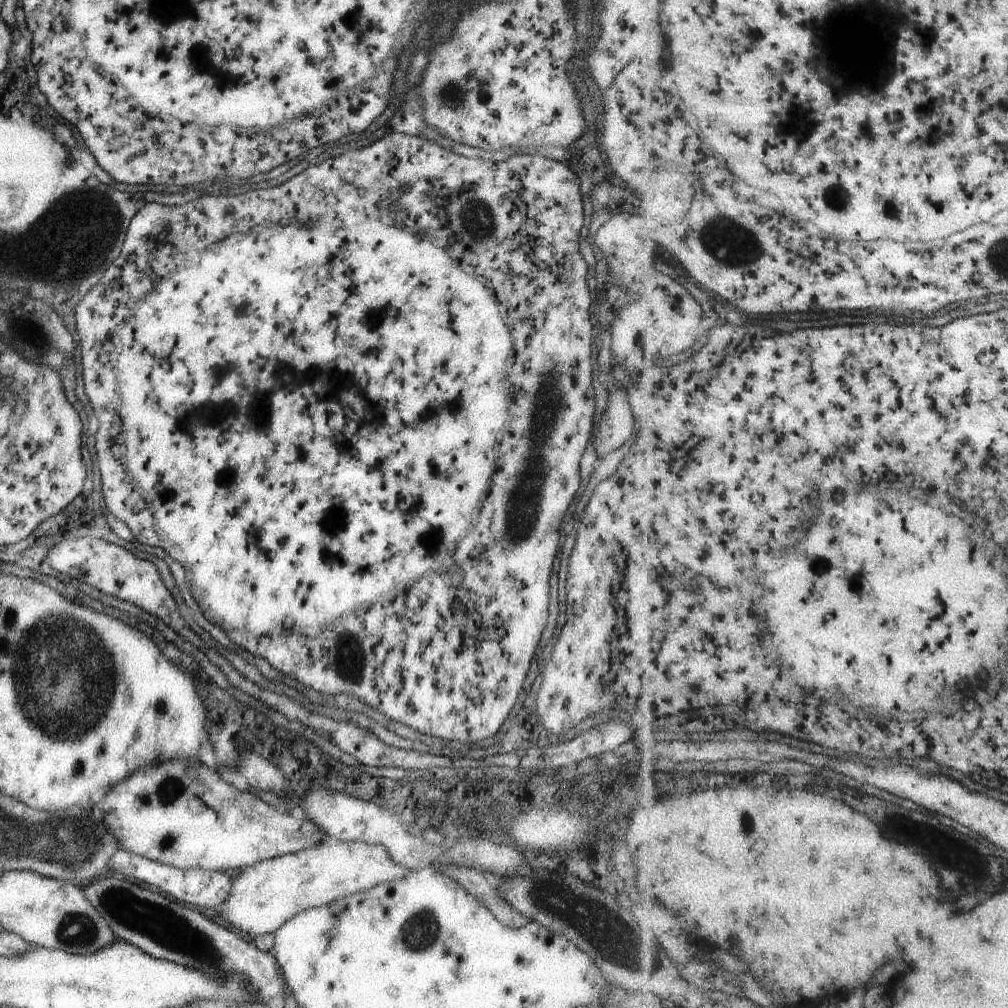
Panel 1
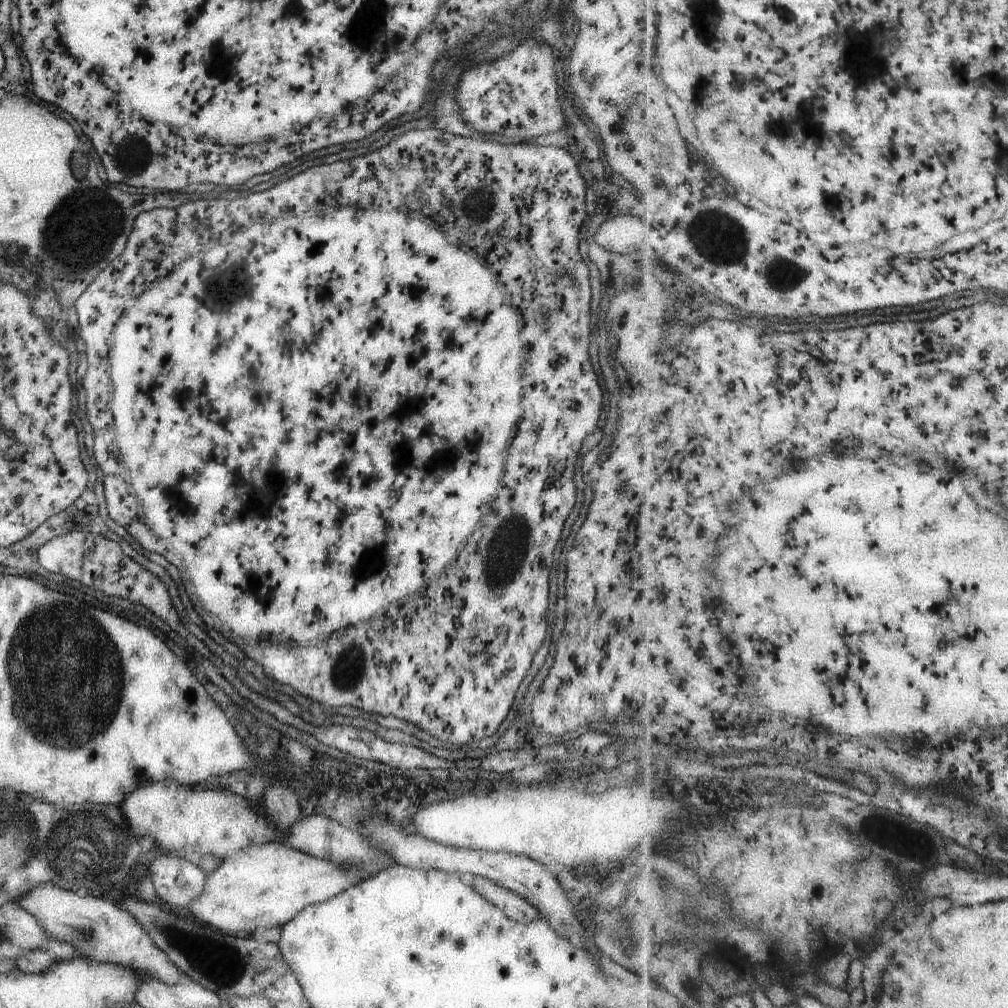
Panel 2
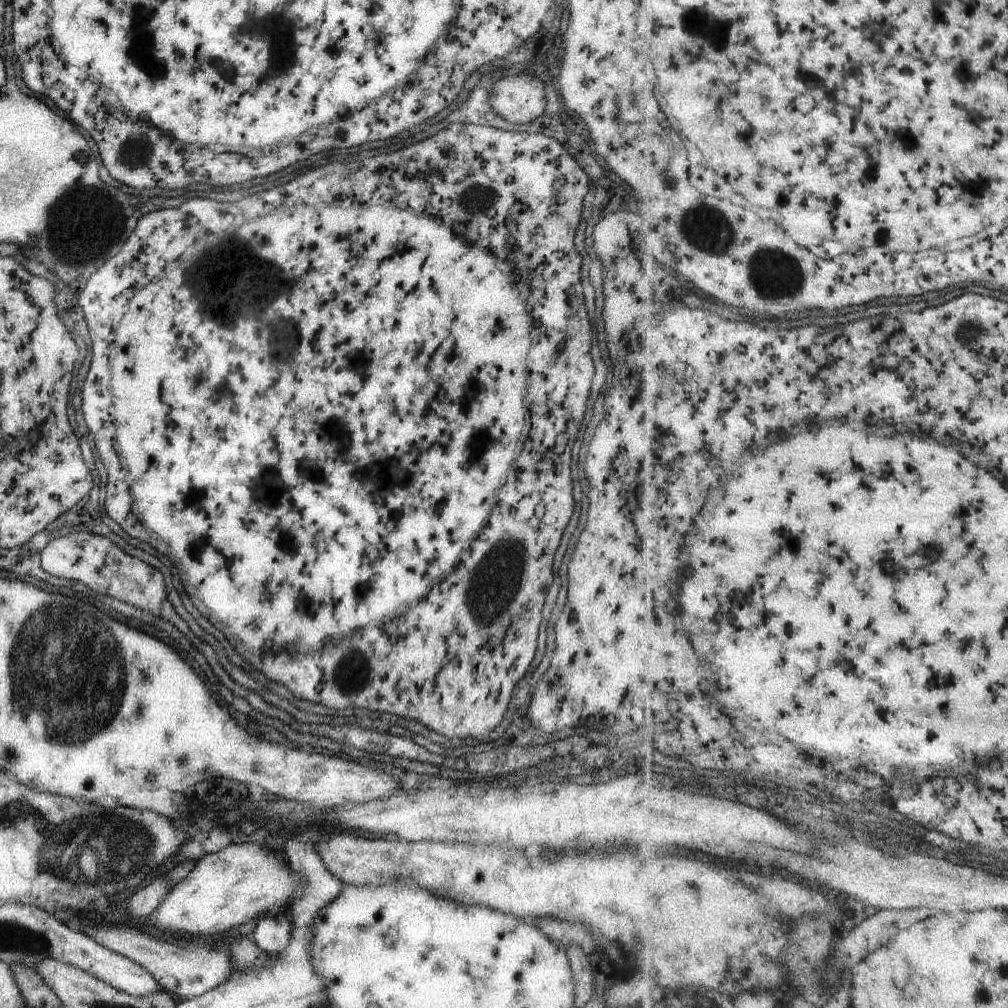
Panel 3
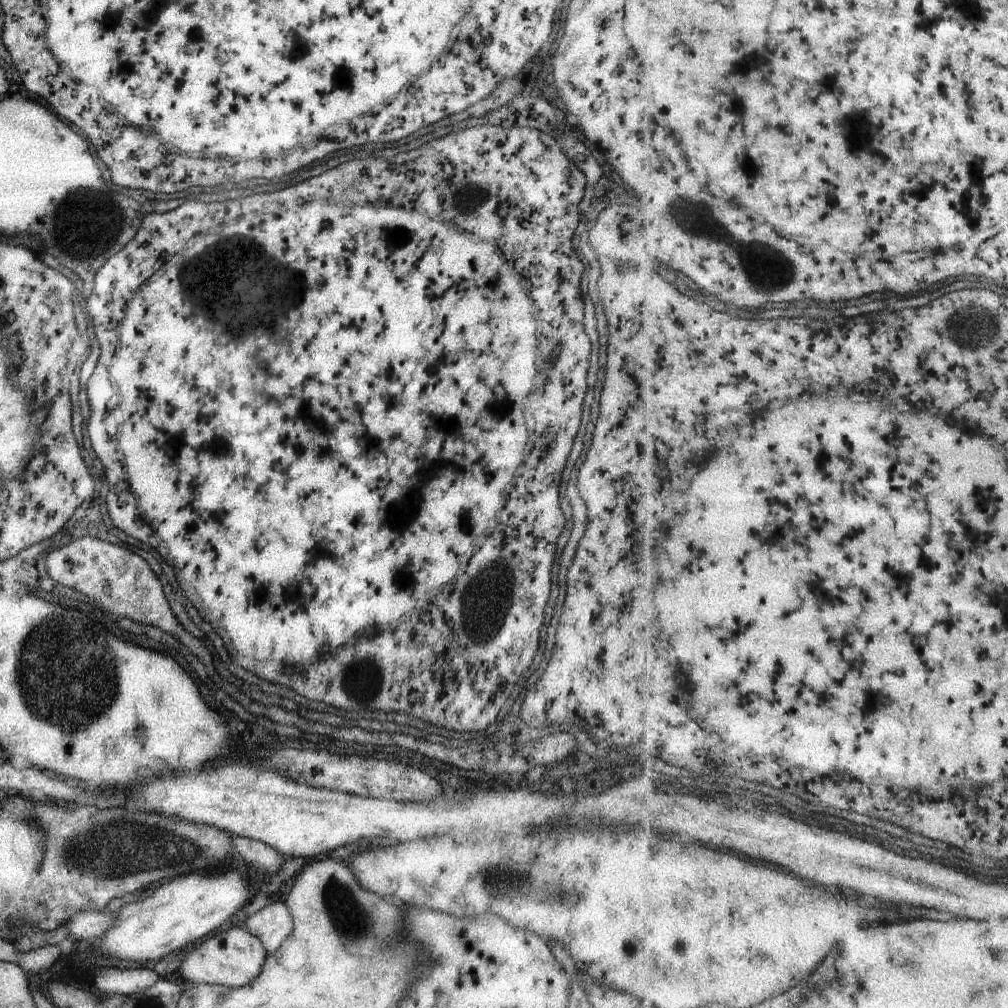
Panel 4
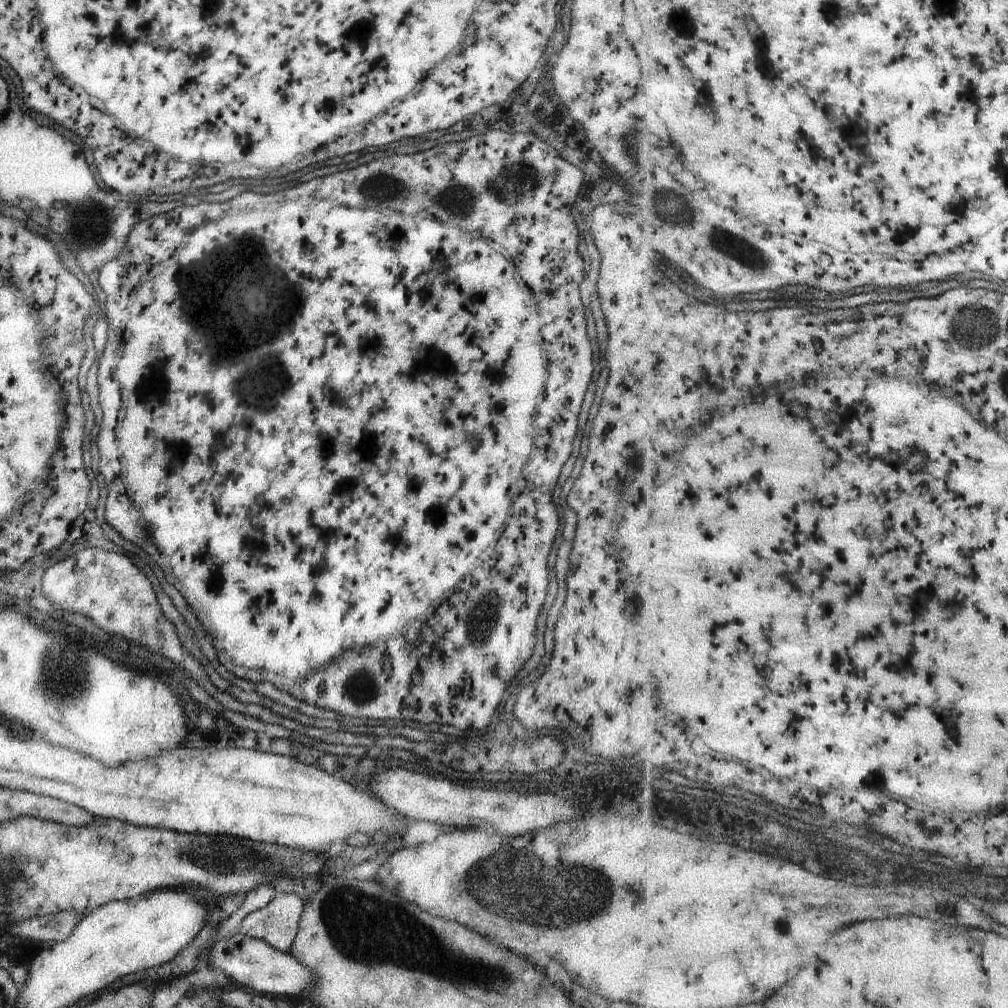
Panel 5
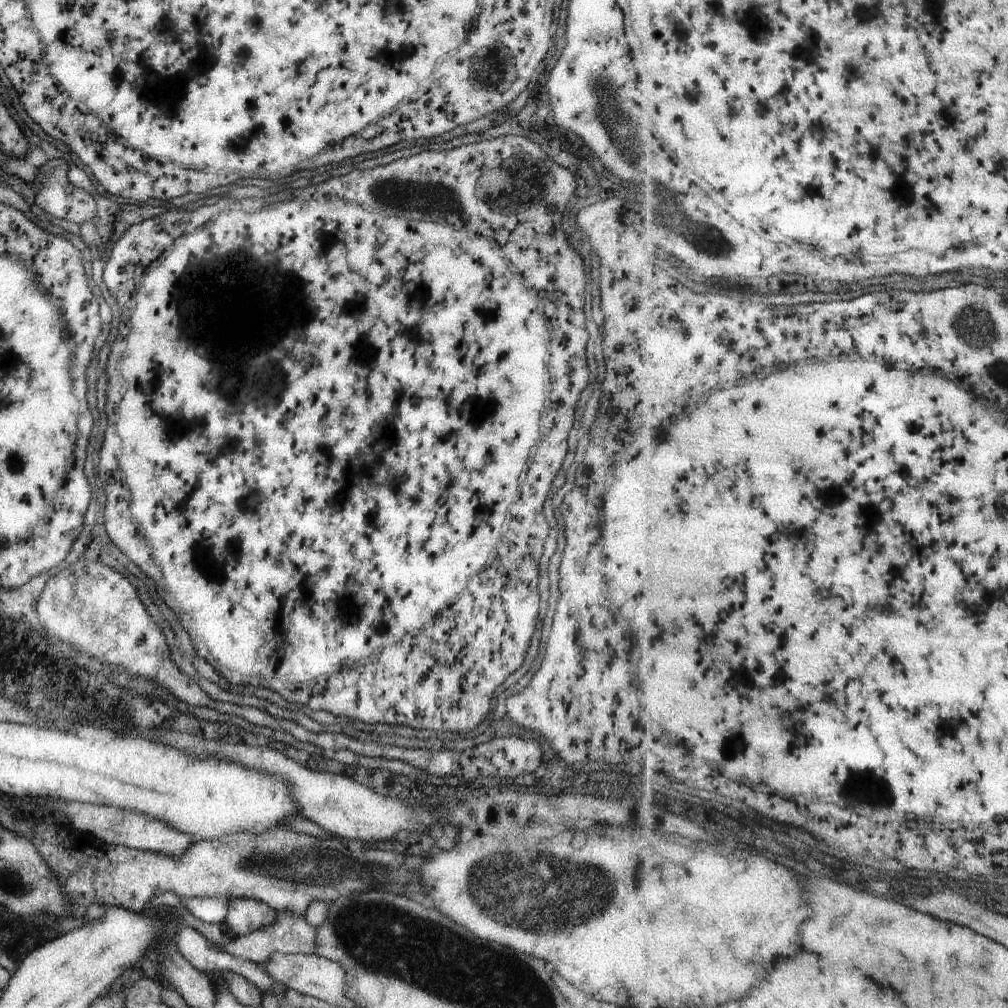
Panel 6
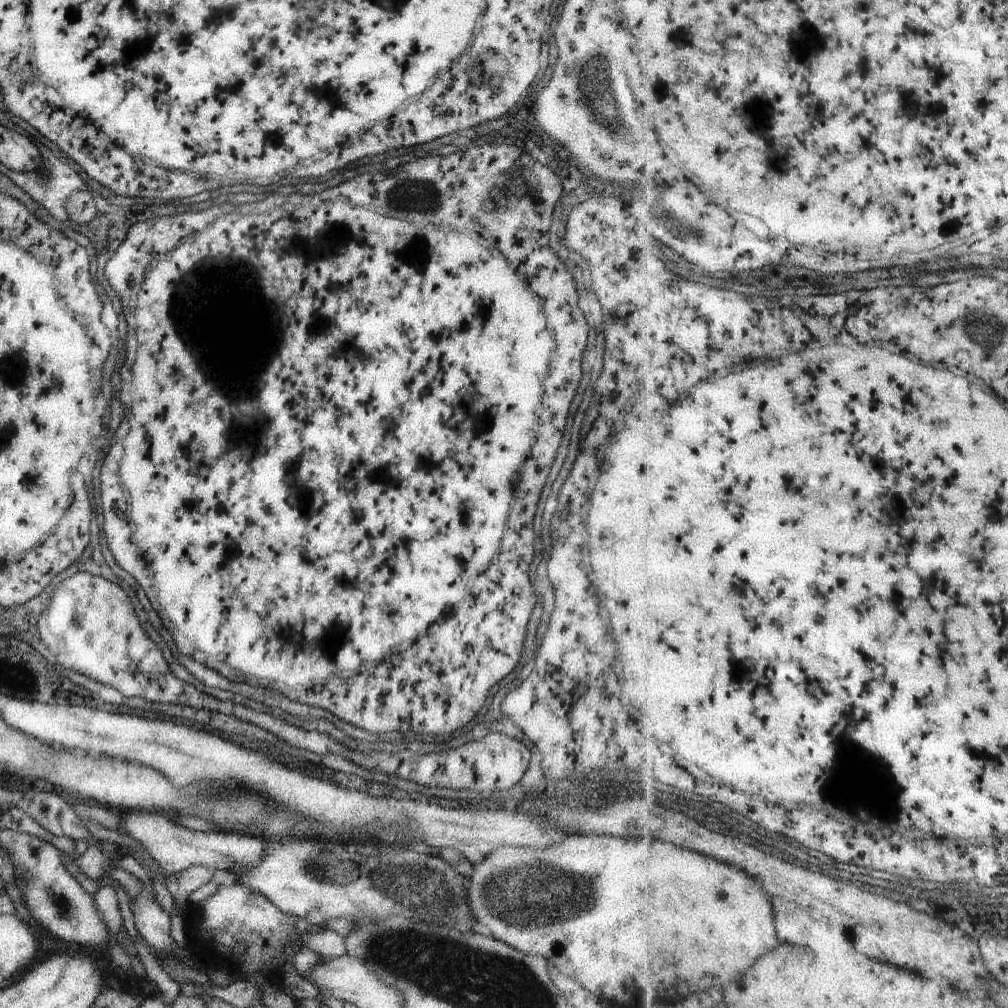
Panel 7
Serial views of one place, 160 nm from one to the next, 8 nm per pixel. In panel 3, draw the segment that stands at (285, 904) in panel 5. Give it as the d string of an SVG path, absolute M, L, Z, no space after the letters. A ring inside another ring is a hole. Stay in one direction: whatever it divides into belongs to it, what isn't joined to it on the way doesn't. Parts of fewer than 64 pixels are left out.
M281 911L275 915L267 912L267 914L259 917L257 924L255 924L248 937L262 951L273 955L285 948L291 929L292 924L285 911Z

